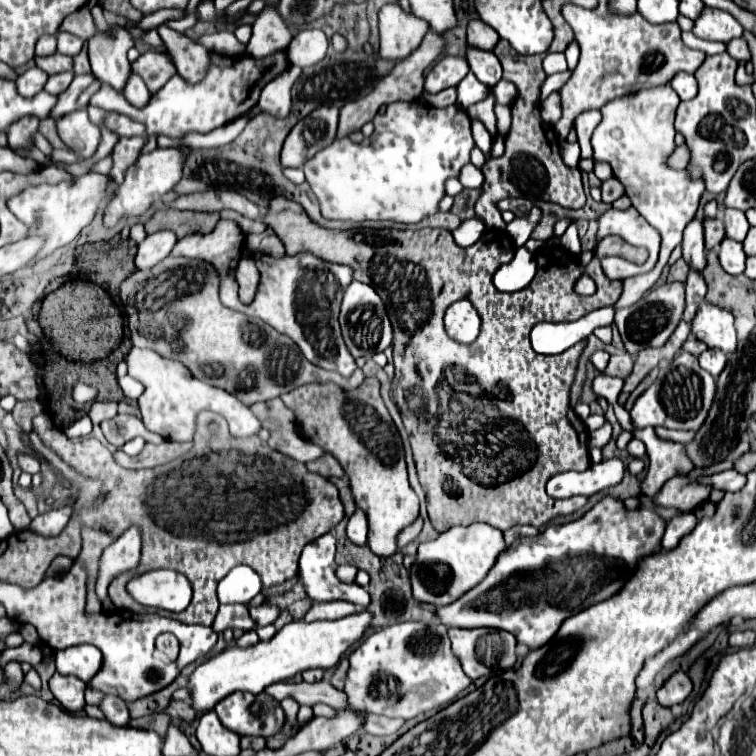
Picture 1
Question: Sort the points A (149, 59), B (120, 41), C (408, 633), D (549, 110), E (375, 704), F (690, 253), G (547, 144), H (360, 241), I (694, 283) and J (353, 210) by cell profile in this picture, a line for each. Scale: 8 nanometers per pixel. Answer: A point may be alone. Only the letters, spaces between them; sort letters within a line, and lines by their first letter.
A
B
C E
D
F
G
H
I
J

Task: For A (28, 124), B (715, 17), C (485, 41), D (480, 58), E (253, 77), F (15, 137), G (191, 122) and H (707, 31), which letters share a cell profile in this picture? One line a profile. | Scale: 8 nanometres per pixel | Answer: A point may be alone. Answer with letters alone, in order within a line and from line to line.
A F
B H
C
D
E G

